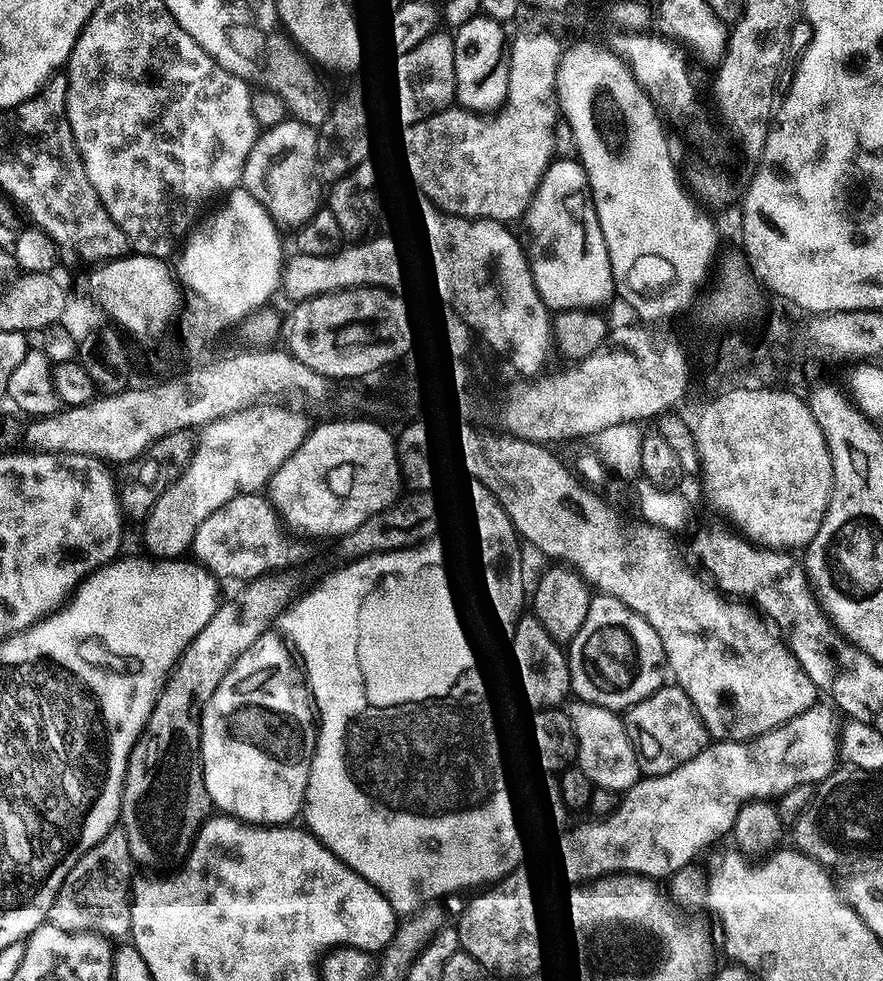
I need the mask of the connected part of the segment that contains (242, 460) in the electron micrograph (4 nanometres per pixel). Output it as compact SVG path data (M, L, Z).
M245 409L218 418L199 429L196 449L188 465L153 502L144 523L144 548L161 561L180 558L193 547L196 532L230 498L241 494L256 494L267 485L273 474L298 450L304 440L306 427L292 416L280 412Z

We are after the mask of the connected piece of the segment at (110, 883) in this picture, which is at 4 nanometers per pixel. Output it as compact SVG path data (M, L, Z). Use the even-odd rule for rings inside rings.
M123 831L108 832L86 854L74 862L64 885L56 891L54 902L48 911L47 923L66 932L92 932L105 938L125 935L128 932L128 905L126 888L120 885L120 872L130 865L128 843Z

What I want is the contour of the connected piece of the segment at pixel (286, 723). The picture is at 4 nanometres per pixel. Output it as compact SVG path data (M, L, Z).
M261 634L247 650L232 663L230 670L222 678L220 685L207 693L208 701L204 704L204 709L198 712L198 728L200 724L200 768L204 771L204 792L208 795L208 800L213 804L217 813L226 816L235 816L237 820L245 822L259 822L264 826L284 826L295 821L298 816L298 780L296 784L296 768L292 765L292 755L296 752L296 732L292 729L292 688L288 685L288 680L279 672L279 668L288 660L289 649L283 639L275 640L272 636Z

